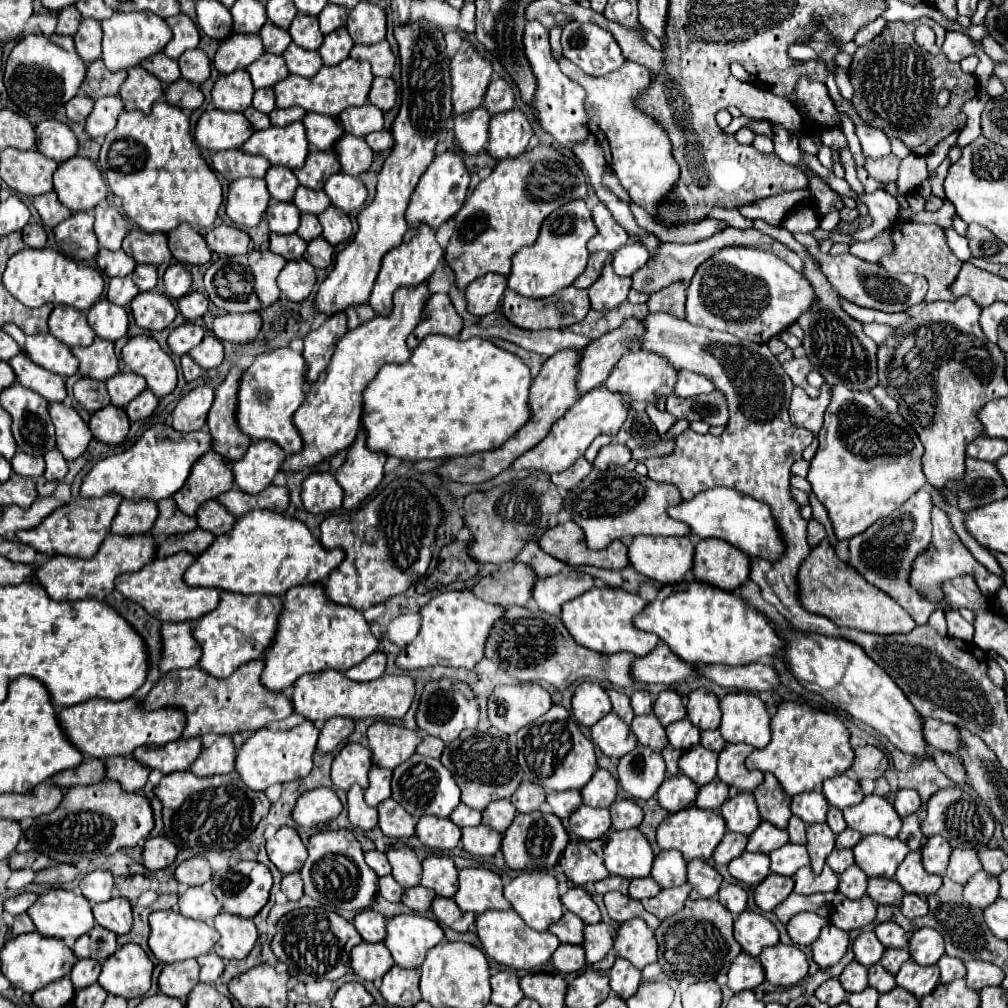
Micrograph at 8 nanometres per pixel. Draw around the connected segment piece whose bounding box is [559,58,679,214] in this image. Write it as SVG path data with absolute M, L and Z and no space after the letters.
M567 58L561 60L559 68L567 78L585 88L591 132L601 140L601 144L607 144L607 150L603 152L609 168L617 174L629 198L653 214L655 204L659 204L659 200L671 192L675 180L679 178L679 166L671 156L671 144L663 128L655 120L651 120L651 116L639 112L633 104L637 94L651 80L649 70L635 62L627 62L615 72L593 78L587 76L579 66L571 64Z

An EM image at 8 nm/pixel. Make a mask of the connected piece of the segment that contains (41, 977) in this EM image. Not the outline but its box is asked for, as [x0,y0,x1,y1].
[1,932,75,994]

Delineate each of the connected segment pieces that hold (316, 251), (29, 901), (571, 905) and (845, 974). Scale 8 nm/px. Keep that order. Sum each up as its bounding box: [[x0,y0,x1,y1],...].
[[303,236,333,268],[5,892,39,916],[561,886,601,924],[839,962,867,994]]

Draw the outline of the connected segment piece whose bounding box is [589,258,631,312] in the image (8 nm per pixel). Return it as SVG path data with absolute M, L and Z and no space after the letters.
M611 258L605 262L605 268L595 284L589 288L591 308L597 312L609 312L617 308L631 290L631 278L621 278L611 272Z

